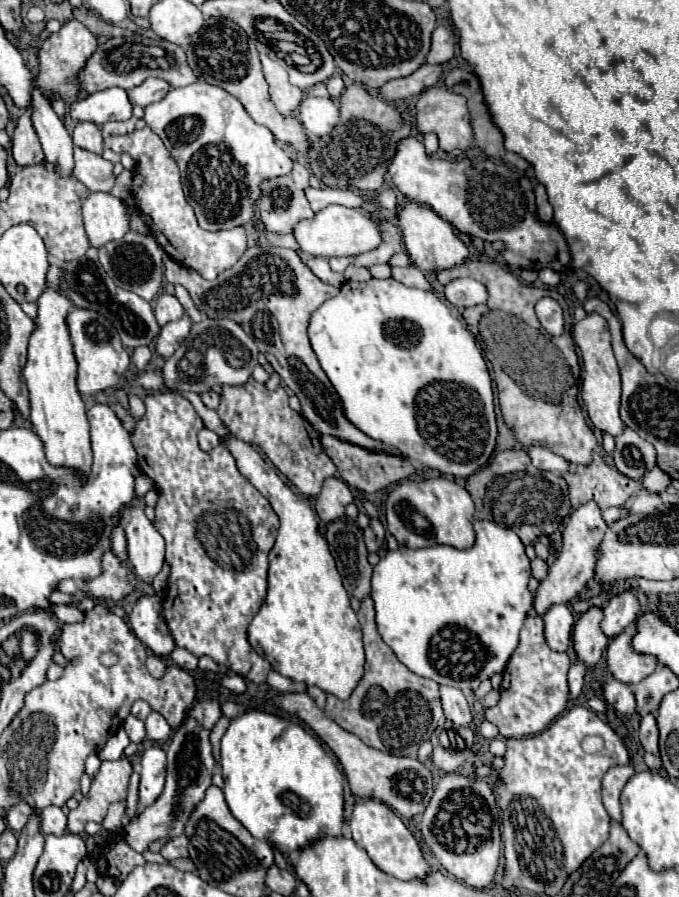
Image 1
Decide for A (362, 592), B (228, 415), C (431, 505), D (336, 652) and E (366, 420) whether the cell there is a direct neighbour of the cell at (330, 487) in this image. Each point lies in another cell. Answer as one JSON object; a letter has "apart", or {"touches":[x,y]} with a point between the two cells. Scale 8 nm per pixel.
{"A":{"touches":[334,521]},"B":{"touches":[323,483]},"C":"apart","D":{"touches":[317,516]},"E":"apart"}

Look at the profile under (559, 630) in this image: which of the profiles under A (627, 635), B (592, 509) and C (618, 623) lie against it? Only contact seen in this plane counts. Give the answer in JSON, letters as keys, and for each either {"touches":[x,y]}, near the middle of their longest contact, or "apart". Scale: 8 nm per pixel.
{"A":"apart","B":{"touches":[554,604]},"C":"apart"}

